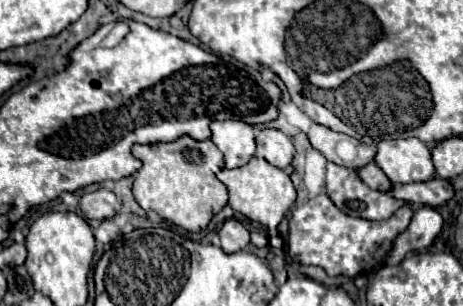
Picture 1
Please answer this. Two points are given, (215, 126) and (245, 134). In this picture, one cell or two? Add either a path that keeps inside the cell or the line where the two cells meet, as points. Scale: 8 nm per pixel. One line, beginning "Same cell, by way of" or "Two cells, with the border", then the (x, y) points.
Same cell, by way of (230, 132)

